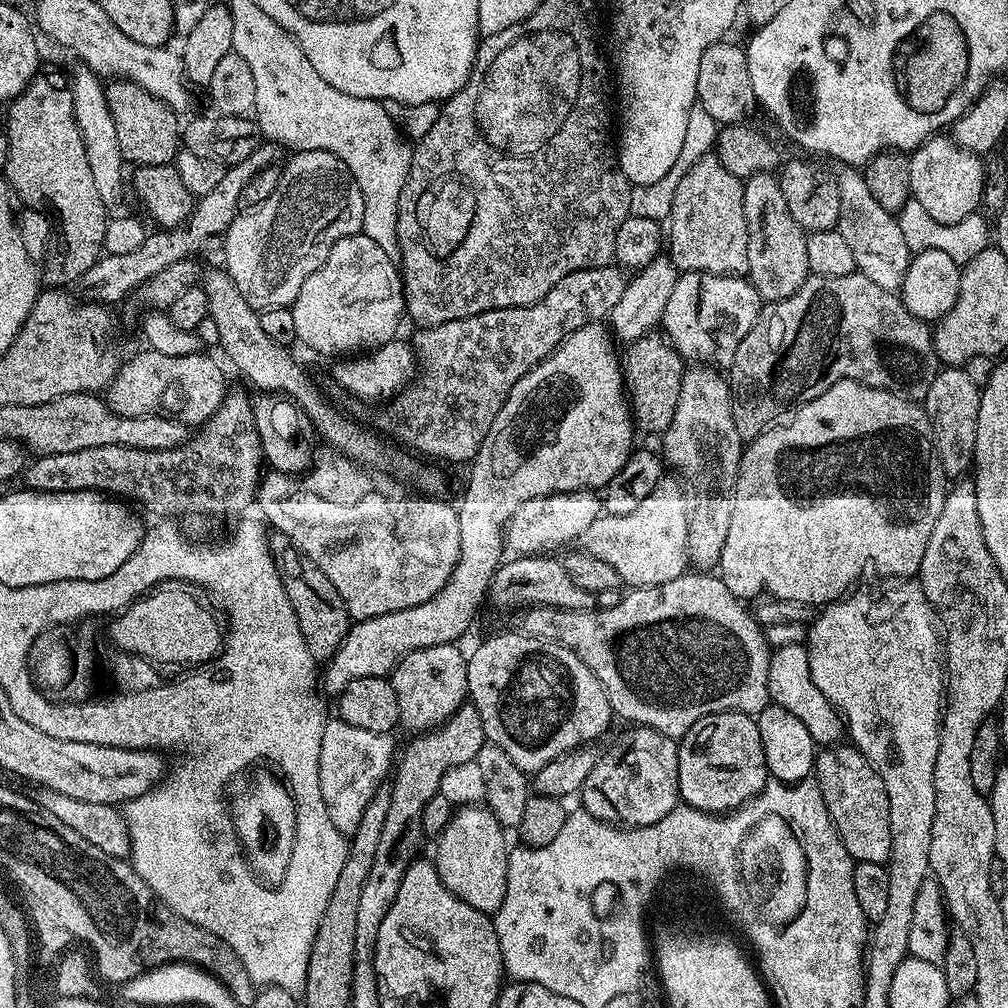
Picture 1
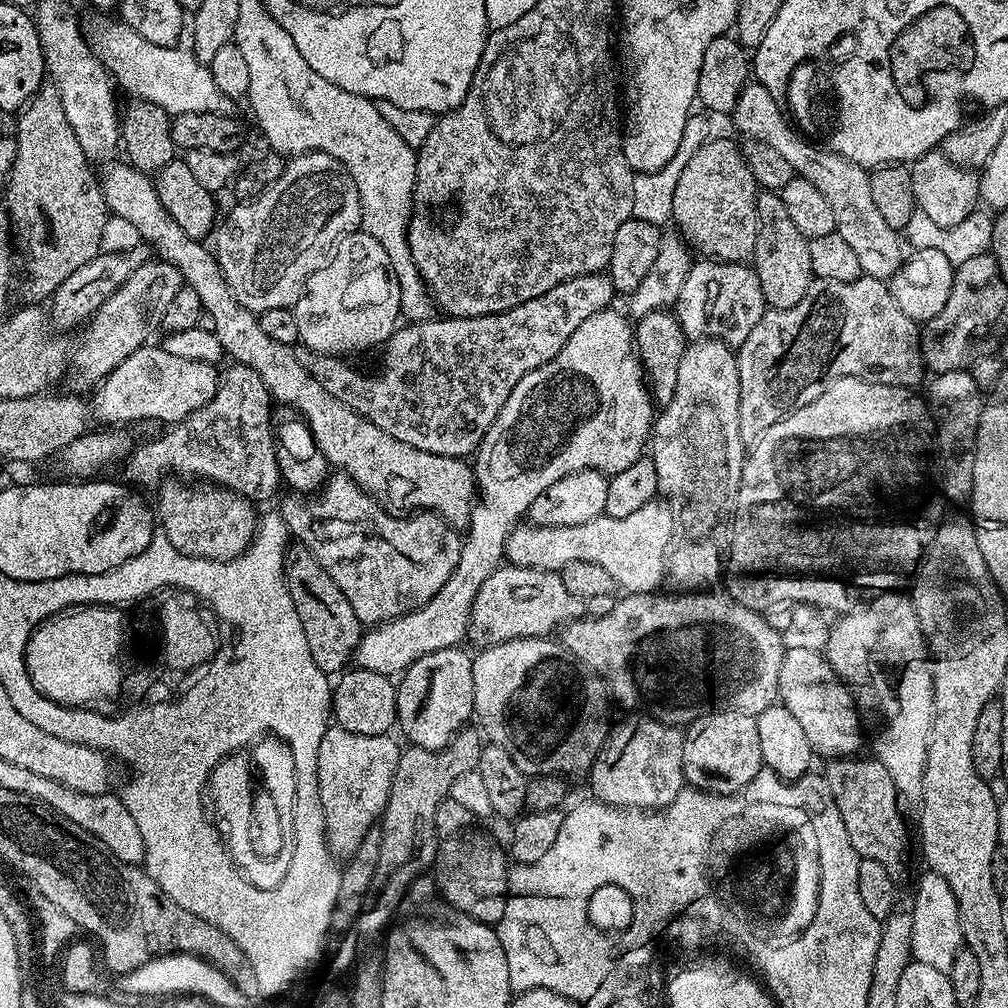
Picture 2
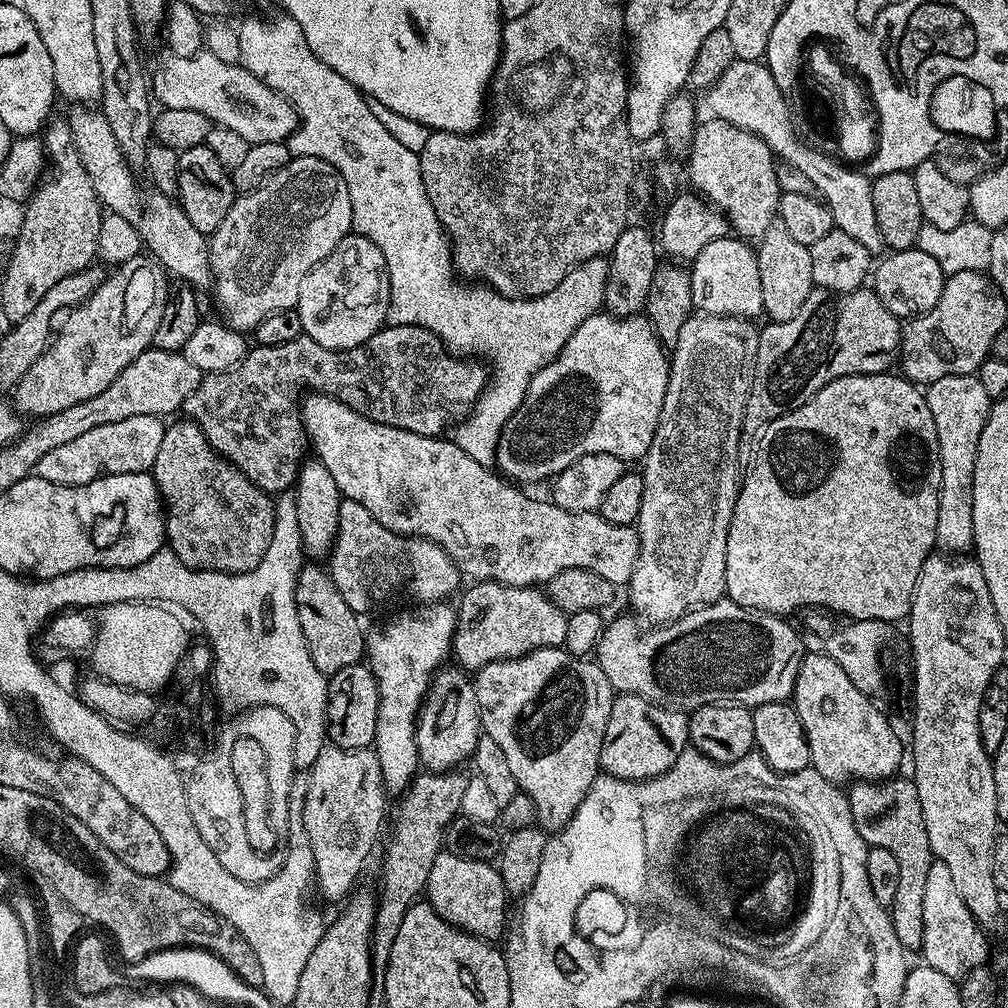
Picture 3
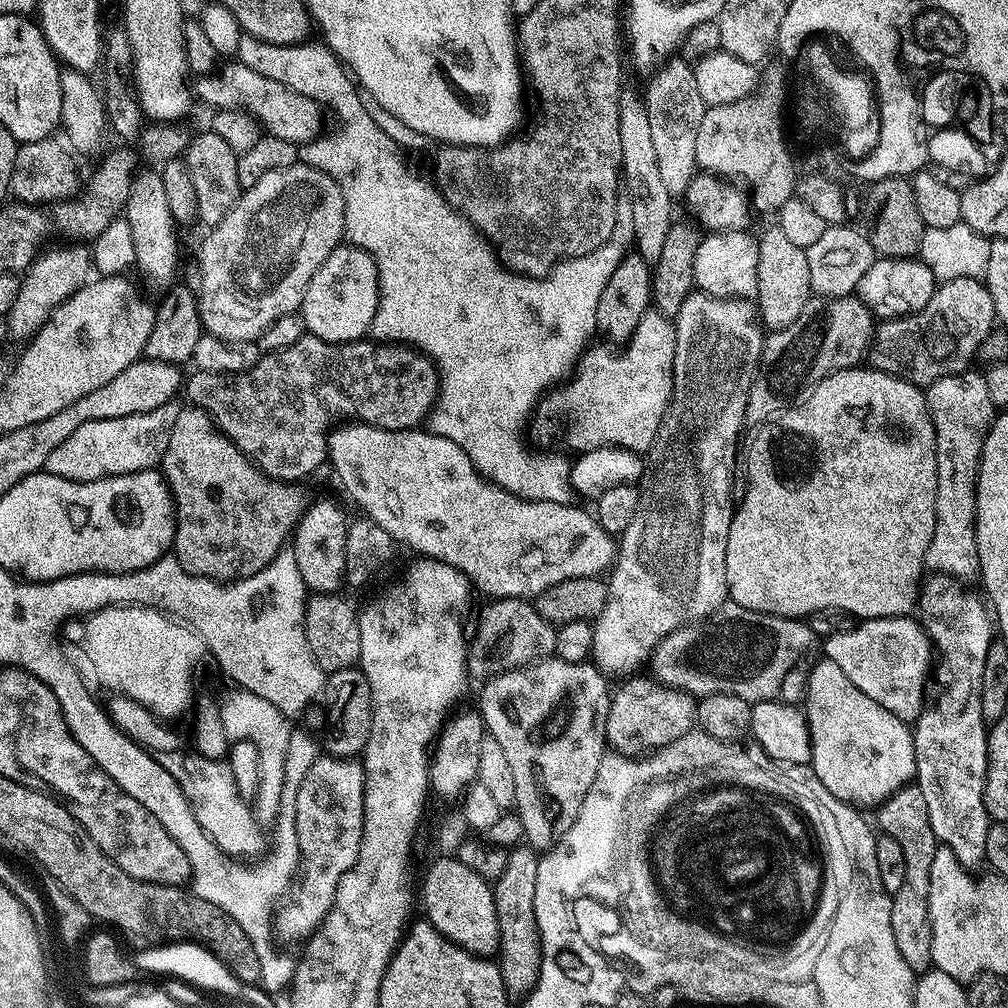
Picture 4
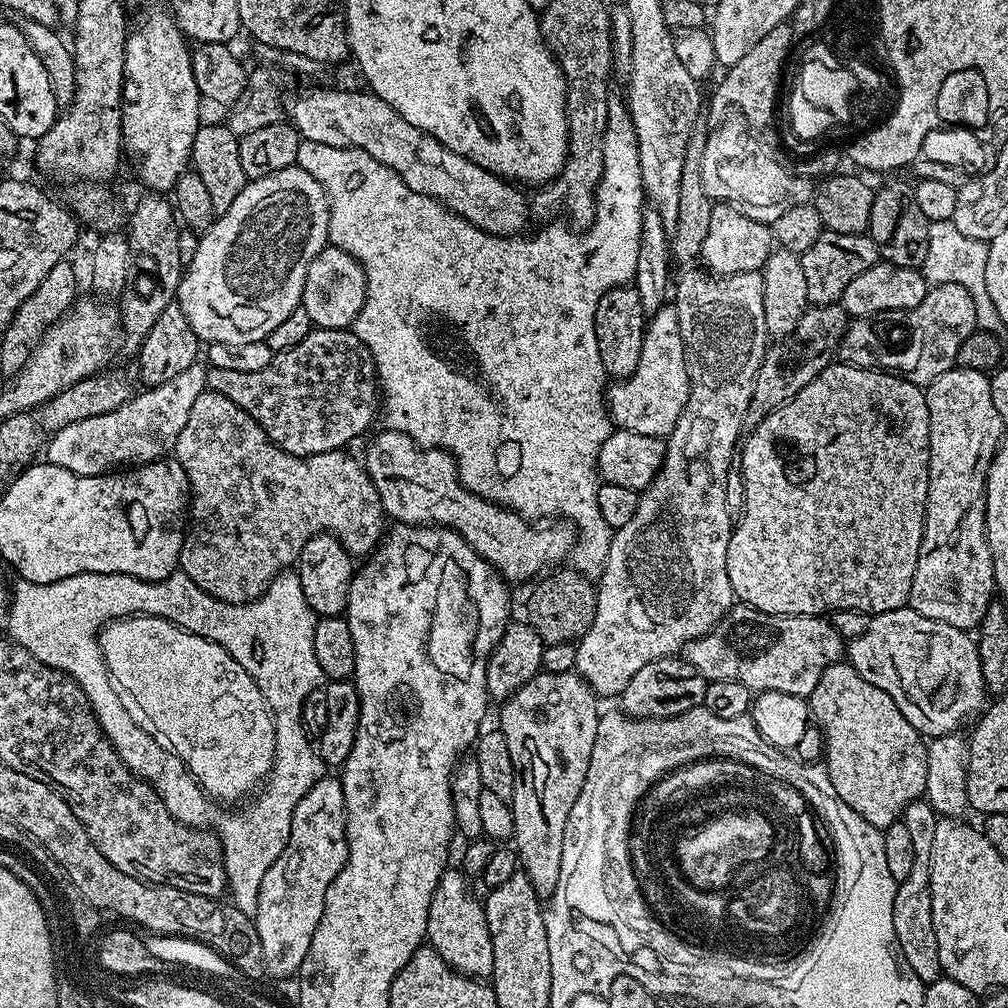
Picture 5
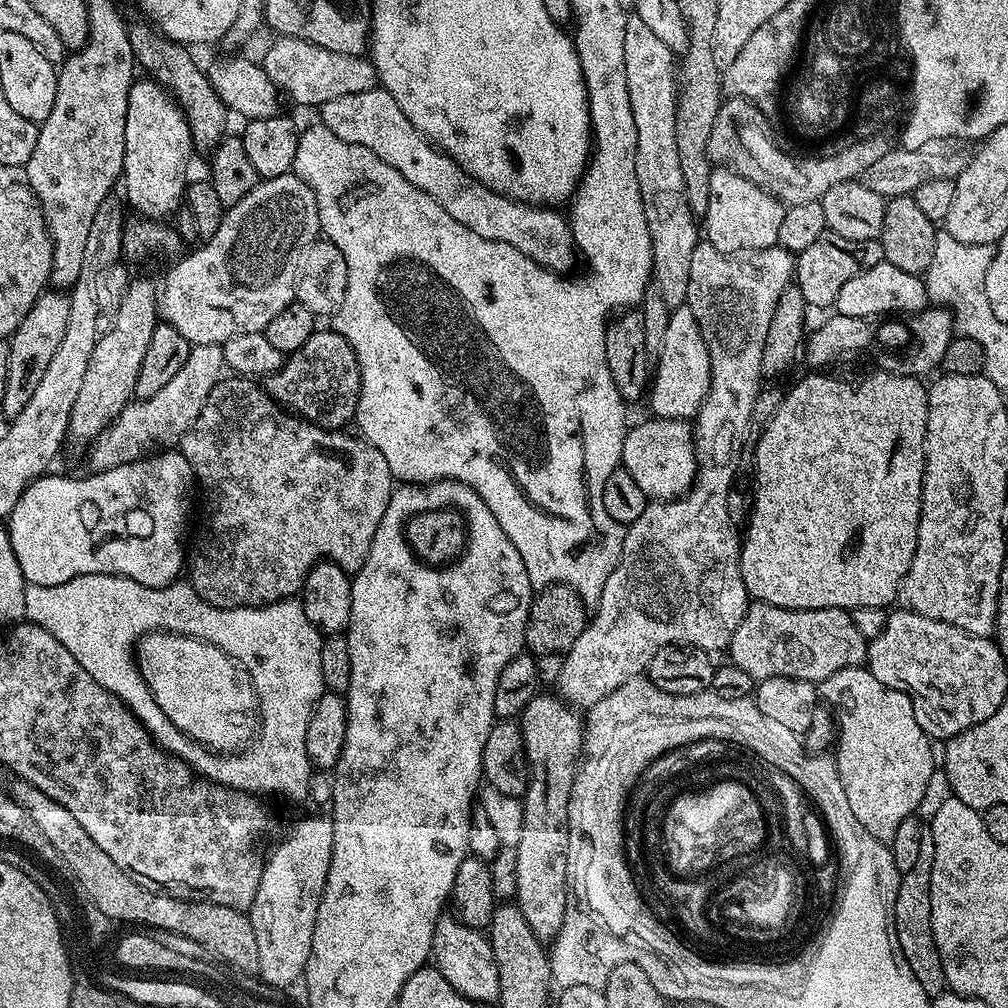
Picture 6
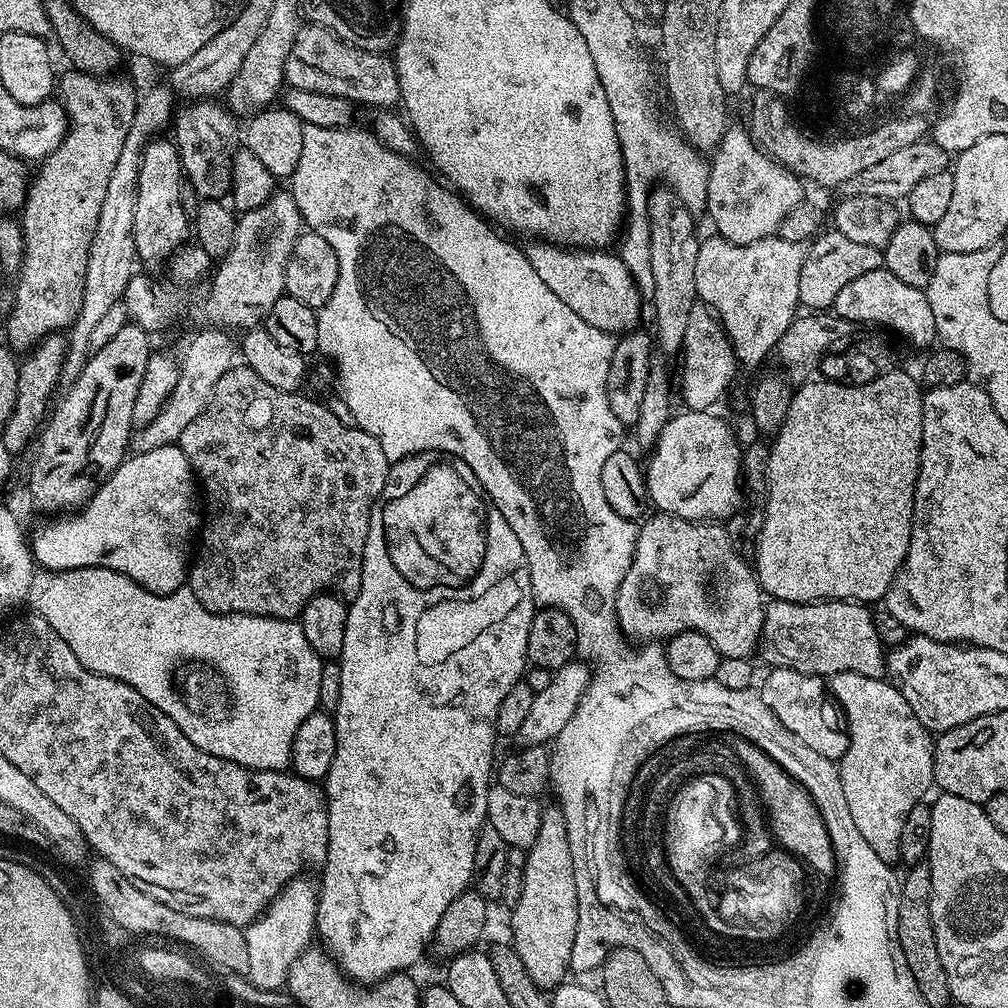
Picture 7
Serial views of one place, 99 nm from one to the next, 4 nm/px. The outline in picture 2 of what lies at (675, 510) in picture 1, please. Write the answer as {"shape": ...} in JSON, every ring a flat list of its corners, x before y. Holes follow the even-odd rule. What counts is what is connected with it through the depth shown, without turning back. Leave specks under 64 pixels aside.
{"shape":[[657,498,646,502,642,510,630,514,627,518,610,518,603,515,578,526,517,523,508,536,504,554,507,563,551,572,564,568,566,562,594,562,597,566,603,566,614,577,617,589,631,594,655,592,661,587,660,583,665,583,666,561,673,540,673,509,663,499]]}

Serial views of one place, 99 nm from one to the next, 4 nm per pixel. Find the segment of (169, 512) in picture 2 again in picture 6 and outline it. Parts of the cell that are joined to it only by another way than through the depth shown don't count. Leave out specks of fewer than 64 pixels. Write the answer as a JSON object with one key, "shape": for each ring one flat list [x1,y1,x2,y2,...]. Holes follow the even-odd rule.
{"shape":[[222,378,214,386,214,390,210,390,210,398,206,398,206,406,202,406,202,414,198,414,198,418,190,426,190,430,186,430,186,434,181,438,178,445,179,451,183,452,185,458,190,462,192,473,196,475,198,481,198,488,204,491,204,529,200,532,200,537,196,540,196,545,191,545,190,551,186,556,186,572,190,577,190,583,194,591,201,596,206,602,210,602,214,606,222,606,223,608,261,608,263,604,273,604,279,600,286,600,295,597,297,593,304,587,304,579,310,574,310,570,315,564,322,560,331,560,332,563,337,564,343,572,355,574,358,570,362,570,362,566,366,562,366,558,370,554,370,542,374,542,374,530,378,530,378,522,382,518,382,514,386,514,386,506,390,502,392,493,394,491,394,477,390,466,386,462,386,458,382,458,382,454,378,454,378,450,374,445,368,443,367,440,361,438,359,435,347,436,347,431,333,430,331,428,323,428,317,424,312,424,308,420,302,420,299,416,293,416,291,412,280,407,263,387,255,379,252,378]]}

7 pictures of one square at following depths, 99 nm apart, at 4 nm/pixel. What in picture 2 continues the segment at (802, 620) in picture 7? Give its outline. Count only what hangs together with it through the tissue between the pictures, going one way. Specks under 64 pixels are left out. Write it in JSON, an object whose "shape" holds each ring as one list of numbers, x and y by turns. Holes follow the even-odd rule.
{"shape":[[688,590,683,594,672,594,676,596,660,596,659,591,655,592,633,592,631,594,624,594,619,597,614,606,614,610,610,614,602,614,602,618,581,618,579,620,572,620,569,624,565,624,562,631,559,633,558,640,559,643,564,645,564,649,569,652,572,656,575,656,589,672,596,673,601,680,604,681,605,689,610,693,611,699,616,700,624,708,632,708,628,710,635,710,640,714,647,714,651,719,660,720,663,724,670,724,673,726,687,726,692,723,693,720,696,720,700,716,705,716,707,712,719,712,721,710,735,710,738,712,745,712,747,716,757,716,762,714,762,710,766,710,770,707,771,704,777,703,780,691,778,690,778,673,782,670,782,658,785,654,785,647,783,644,783,638,781,636,781,629,779,627,772,628,772,624,767,620,767,615,761,614,759,611,754,609,747,609,746,606,742,606,736,601,732,596,729,595,727,591,721,590,721,592,716,592,717,590]]}

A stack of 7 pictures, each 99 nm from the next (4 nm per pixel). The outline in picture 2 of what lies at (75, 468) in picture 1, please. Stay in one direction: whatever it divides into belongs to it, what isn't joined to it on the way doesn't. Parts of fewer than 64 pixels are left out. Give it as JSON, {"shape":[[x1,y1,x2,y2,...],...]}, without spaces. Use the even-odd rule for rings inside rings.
{"shape":[[233,363,228,367,232,368,226,369,225,372,223,369,214,398,210,398,206,406,194,410,194,414,181,420,171,430,165,431,168,433,161,440,152,440,145,448,133,447,129,451,122,464,125,476,123,479,129,485,139,486,141,489,152,487,155,489,164,483,169,474,175,474,180,478,199,478,204,482,218,484,221,488,229,488,230,491,237,492,253,502,268,500,279,488,282,488,276,457,274,419,272,420,273,405,270,403,266,386,262,378,258,378,258,374,250,370,250,366]]}

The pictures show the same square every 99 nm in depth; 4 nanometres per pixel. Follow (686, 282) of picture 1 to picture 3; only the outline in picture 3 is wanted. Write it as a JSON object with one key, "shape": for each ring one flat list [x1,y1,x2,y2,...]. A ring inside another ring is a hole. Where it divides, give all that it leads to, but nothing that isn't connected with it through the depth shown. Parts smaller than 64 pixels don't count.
{"shape":[[729,234,702,246,695,260,691,261,692,303,705,316,738,316,756,318,764,311,762,306,762,278,758,274,758,258,756,248,751,243]]}

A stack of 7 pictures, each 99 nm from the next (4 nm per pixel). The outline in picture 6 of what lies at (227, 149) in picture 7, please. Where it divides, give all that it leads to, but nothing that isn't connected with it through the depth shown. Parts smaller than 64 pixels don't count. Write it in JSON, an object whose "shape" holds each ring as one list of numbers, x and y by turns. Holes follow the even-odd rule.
{"shape":[[140,18,137,24,129,23,128,37,137,65,143,71,145,68,149,77,163,84,183,110,186,122,190,126,193,149,197,153,211,153,226,135,224,127,228,124,230,113,222,98,218,98,212,83,208,81,205,69,196,65,195,58,188,53,191,51,185,45,171,40,147,19]]}

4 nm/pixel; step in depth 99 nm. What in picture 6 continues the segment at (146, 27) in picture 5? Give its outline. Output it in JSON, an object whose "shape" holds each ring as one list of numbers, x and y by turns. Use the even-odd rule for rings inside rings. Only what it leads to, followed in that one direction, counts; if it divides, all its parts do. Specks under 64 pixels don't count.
{"shape":[[152,78,137,79,130,90,126,110,126,150,124,151,124,174,122,188,128,191,127,203,135,213,149,220,163,221,171,217,181,207,189,183,188,159,194,156,190,126,184,112,176,103,171,92,163,84]]}

